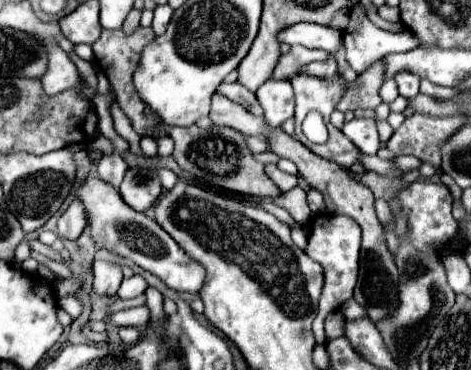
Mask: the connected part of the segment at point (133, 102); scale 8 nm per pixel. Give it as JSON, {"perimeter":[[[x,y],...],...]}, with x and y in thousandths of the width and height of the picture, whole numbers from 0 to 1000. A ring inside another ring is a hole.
{"perimeter":[[[291,76],[278,97],[261,92],[261,81],[219,81],[214,103],[197,119],[197,141],[202,141],[202,162],[210,173],[210,184],[223,195],[223,205],[231,211],[240,243],[244,243],[244,259],[248,259],[248,276],[257,286],[257,297],[270,308],[270,319],[278,324],[287,357],[295,368],[321,368],[325,346],[333,346],[342,330],[338,330],[338,314],[321,297],[312,297],[312,281],[295,265],[287,232],[282,232],[282,195],[287,195],[287,178],[295,173],[295,141],[304,135],[304,124],[312,124],[321,108],[329,103],[329,86],[325,76]]]}

